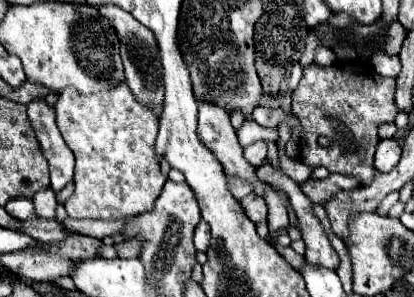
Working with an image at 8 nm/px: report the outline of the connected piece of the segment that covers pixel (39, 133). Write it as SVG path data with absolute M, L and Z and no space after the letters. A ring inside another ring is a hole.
M34 100L28 104L28 118L36 132L38 146L50 164L50 180L52 190L62 190L74 174L74 154L64 144L60 130L56 126L54 108L50 108L44 100Z

